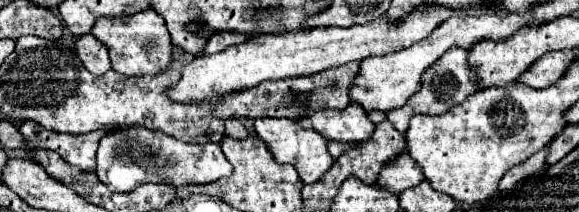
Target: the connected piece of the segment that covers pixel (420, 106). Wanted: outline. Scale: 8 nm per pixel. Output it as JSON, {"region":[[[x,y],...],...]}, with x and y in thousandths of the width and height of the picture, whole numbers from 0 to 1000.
{"region":[[[775,231],[751,307],[744,307],[737,325],[737,344],[731,344],[727,420],[703,467],[703,495],[668,533],[668,561],[675,571],[675,590],[686,599],[693,627],[699,627],[699,608],[706,599],[706,561],[713,542],[720,542],[720,533],[762,542],[772,514],[779,514],[782,495],[800,486],[810,448],[817,448],[824,429],[824,354],[807,288],[807,250],[810,250],[807,231]]]}

